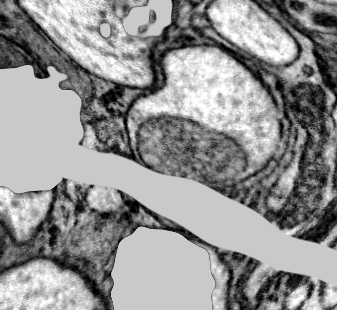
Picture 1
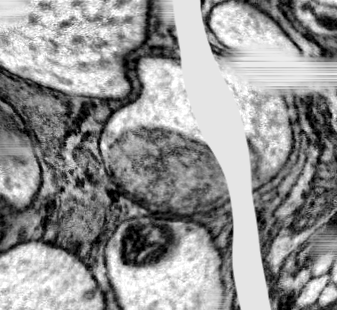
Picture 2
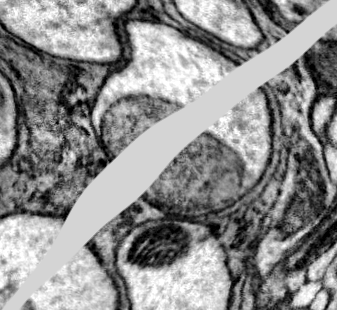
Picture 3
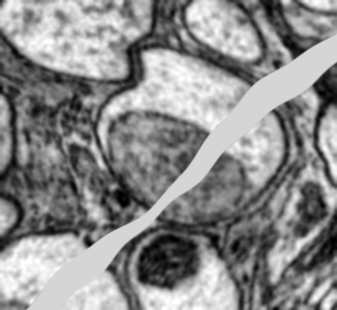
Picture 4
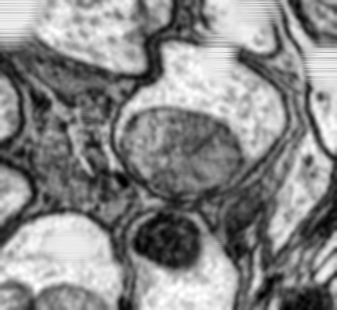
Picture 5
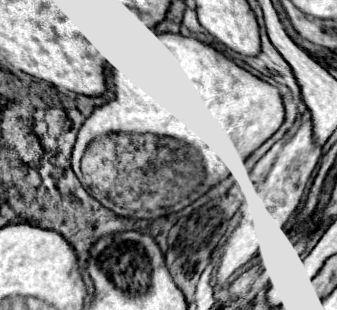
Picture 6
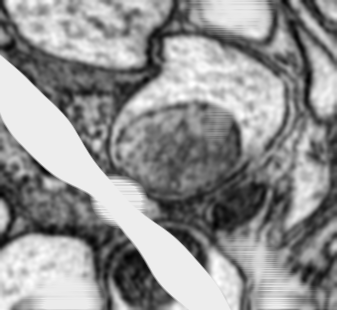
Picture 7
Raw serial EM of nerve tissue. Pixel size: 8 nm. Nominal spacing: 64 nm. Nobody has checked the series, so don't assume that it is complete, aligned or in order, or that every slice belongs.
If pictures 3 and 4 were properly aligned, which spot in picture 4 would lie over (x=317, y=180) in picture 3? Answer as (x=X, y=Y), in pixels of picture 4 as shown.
(x=321, y=194)

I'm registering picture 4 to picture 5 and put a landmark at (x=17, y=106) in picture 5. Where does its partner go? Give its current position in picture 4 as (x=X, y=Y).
(x=1, y=117)

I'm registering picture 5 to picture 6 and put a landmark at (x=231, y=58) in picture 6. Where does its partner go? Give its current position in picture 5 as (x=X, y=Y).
(x=245, y=58)

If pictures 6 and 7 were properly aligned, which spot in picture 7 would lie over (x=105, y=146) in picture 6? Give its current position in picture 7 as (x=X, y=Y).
(x=140, y=129)

